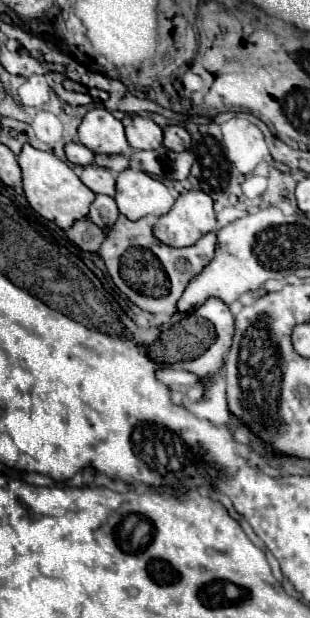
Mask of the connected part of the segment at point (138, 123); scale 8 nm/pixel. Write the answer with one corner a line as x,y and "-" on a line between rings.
127,115
123,119
123,125
131,147
149,151
163,145
163,131
153,119
147,119
141,115

